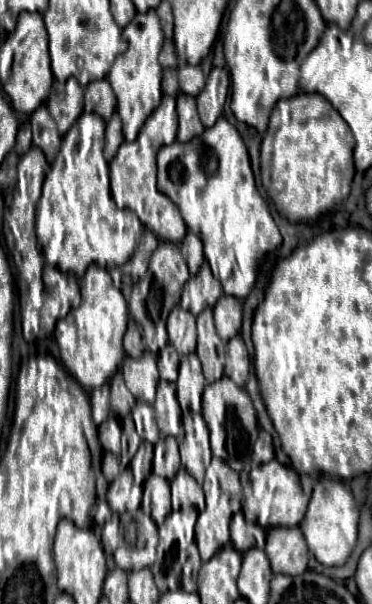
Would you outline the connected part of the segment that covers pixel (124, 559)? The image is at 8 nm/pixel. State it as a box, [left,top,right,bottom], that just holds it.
[113,546,131,570]

